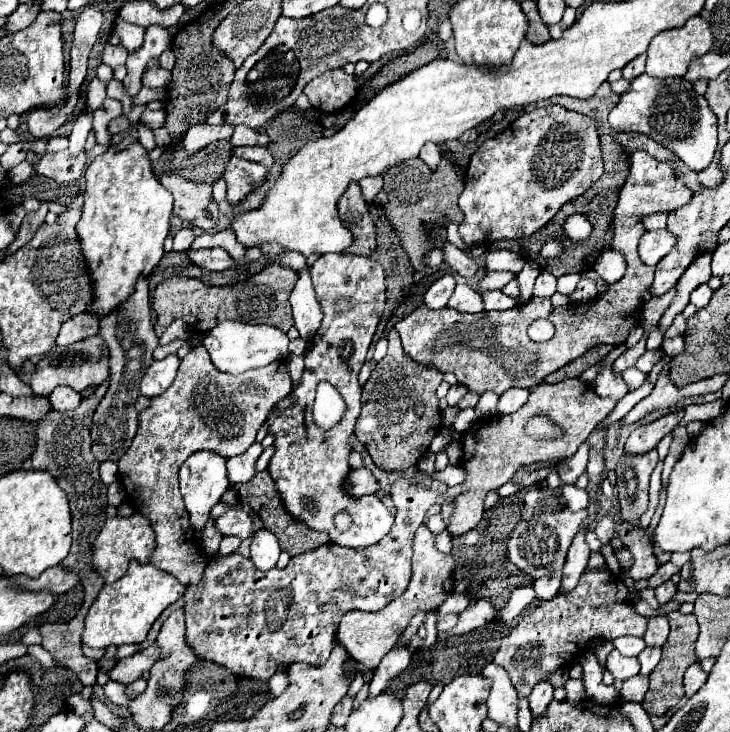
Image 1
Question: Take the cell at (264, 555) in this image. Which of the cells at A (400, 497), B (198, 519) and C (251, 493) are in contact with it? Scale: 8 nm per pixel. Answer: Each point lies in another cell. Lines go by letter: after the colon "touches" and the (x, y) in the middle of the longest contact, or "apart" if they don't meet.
A: touches (259, 569)
B: apart
C: touches (275, 536)

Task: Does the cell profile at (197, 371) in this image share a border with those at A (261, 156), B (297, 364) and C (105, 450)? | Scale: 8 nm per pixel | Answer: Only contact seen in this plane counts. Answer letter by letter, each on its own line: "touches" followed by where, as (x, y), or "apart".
A: apart
B: touches (289, 372)
C: touches (132, 438)

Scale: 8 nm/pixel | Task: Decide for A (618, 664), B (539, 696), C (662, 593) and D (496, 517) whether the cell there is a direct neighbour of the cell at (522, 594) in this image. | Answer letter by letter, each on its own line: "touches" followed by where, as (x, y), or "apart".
A: apart
B: apart
C: apart
D: touches (511, 594)

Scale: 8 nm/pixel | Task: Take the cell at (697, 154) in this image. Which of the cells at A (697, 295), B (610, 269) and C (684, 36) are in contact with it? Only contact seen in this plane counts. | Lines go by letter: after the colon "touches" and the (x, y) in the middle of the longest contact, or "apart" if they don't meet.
A: apart
B: apart
C: touches (663, 77)

